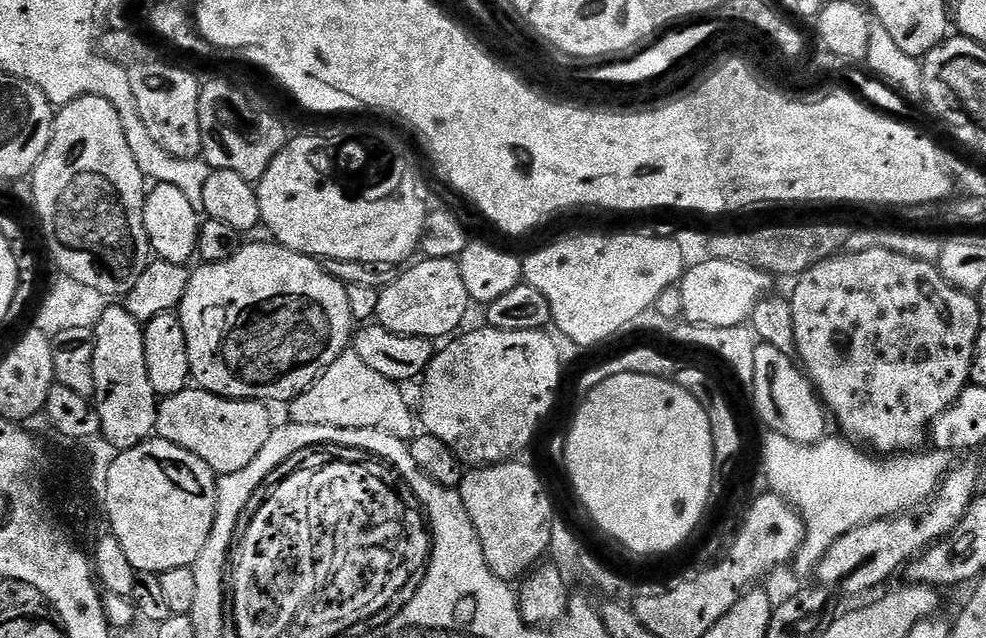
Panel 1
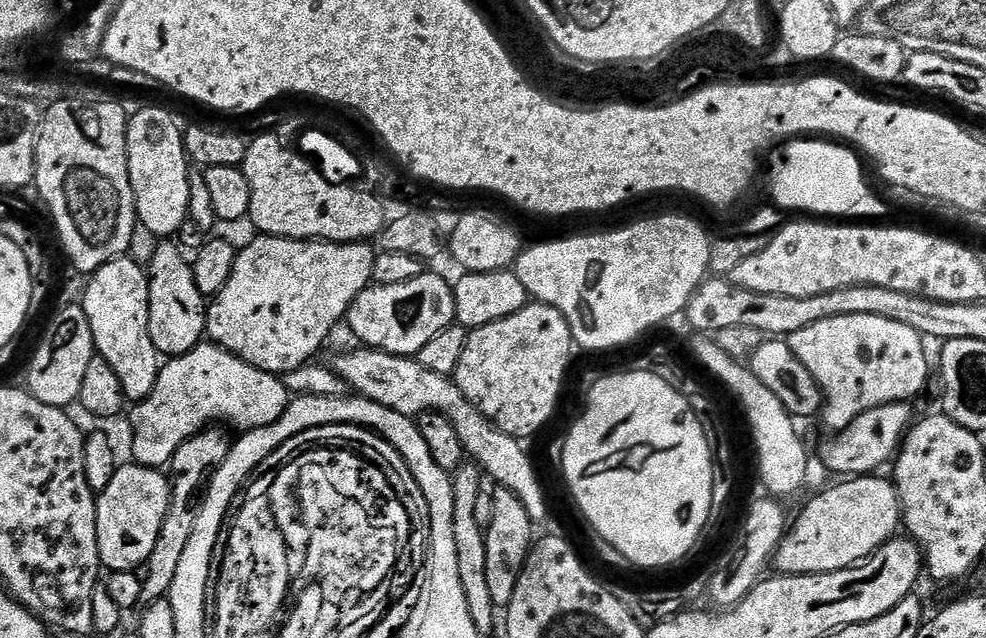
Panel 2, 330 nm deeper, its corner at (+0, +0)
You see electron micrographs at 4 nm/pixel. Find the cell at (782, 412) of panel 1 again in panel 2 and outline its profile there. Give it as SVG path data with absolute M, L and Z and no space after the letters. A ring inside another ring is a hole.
M908 402L899 404L883 404L877 408L871 408L869 412L863 412L858 418L854 418L852 424L841 428L836 436L824 449L820 456L824 464L832 472L844 472L849 477L867 476L881 471L884 463L895 457L910 425L913 423L913 405Z

